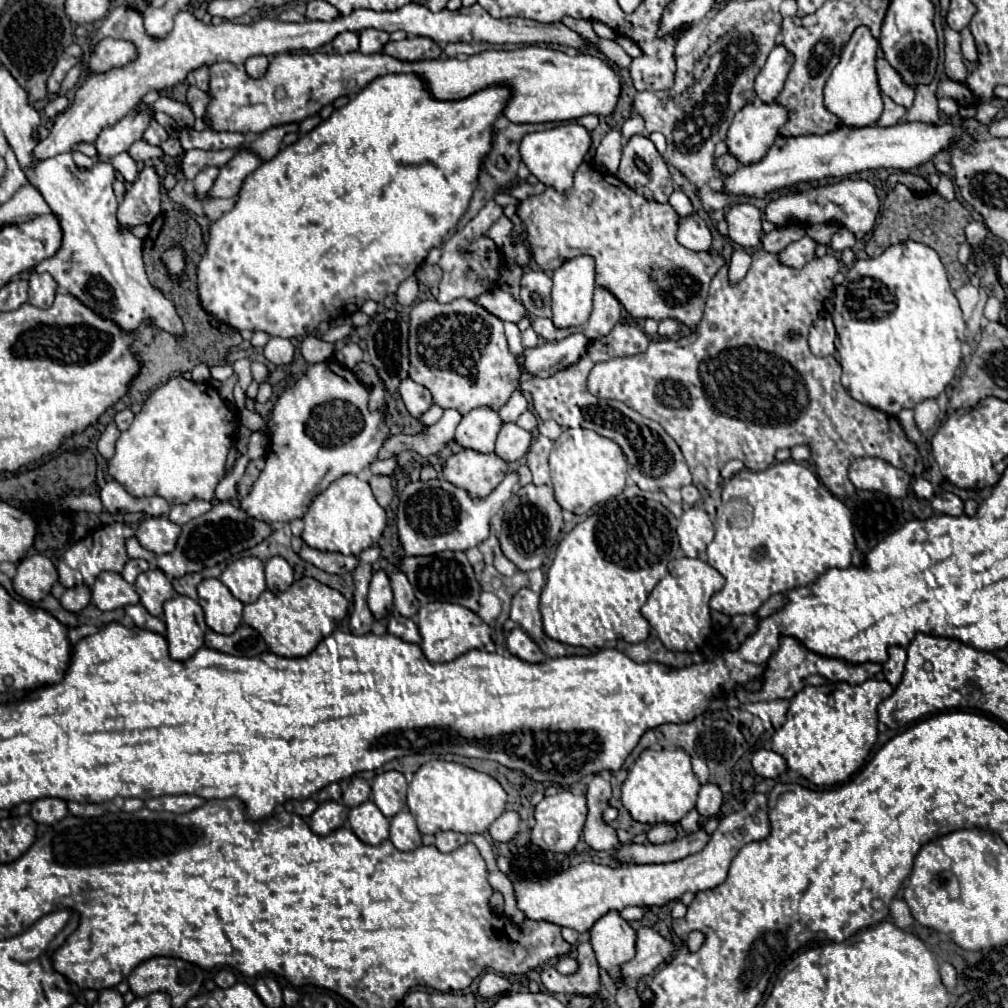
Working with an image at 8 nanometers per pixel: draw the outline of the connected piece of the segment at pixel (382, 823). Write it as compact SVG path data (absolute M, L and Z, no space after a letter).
M365 801L349 811L349 825L353 833L369 845L379 845L389 837L389 819L375 807L373 801Z

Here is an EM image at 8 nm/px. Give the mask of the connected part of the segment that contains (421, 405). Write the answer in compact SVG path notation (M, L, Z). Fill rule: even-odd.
M403 379L403 383L399 385L399 393L401 393L401 399L407 407L407 411L413 415L413 417L419 417L421 413L425 413L433 403L431 403L431 393L415 383L413 379Z

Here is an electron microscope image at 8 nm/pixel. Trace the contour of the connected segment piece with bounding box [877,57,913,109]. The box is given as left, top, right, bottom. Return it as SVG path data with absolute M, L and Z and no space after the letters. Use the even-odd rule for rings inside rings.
M877 59L877 75L879 75L879 87L885 95L889 95L895 103L903 107L911 107L913 103L913 87L907 87L903 79L899 79L899 73L887 63L887 59Z

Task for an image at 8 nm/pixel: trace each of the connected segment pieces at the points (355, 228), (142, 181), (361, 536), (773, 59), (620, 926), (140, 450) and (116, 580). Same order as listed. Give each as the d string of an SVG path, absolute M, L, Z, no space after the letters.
M399 73L399 75L383 75L371 81L359 95L355 95L345 107L335 109L329 119L321 121L313 131L299 137L297 143L281 149L271 161L265 161L255 173L251 173L237 197L235 207L229 213L223 213L209 229L207 251L201 257L197 267L197 283L199 283L199 299L205 311L215 315L217 319L233 325L235 329L251 329L251 331L267 331L271 337L305 337L311 335L321 321L331 321L337 315L347 317L359 311L359 307L373 299L383 301L387 295L397 291L397 285L411 277L417 267L425 261L431 247L441 247L443 237L459 223L463 217L471 195L479 177L479 159L491 151L493 145L493 125L501 117L507 101L511 97L511 89L507 85L493 85L481 89L465 99L457 101L439 101L427 89L427 83L421 75L415 73Z
M143 167L119 203L119 223L123 227L153 223L153 219L161 213L161 177L157 167Z
M343 475L313 499L303 523L305 529L301 537L309 547L319 551L339 551L343 555L359 555L363 549L379 541L387 515L377 503L367 481L361 481L355 475Z
M777 45L767 57L767 63L763 65L763 69L755 79L755 91L765 103L775 101L777 95L781 93L791 63L793 63L793 55L783 45Z
M617 911L603 915L591 933L591 945L595 949L599 967L615 981L621 983L621 965L635 957L635 931L627 921L619 917Z
M183 377L169 379L163 387L159 387L159 391L153 391L147 397L131 427L121 433L115 457L109 461L109 473L135 497L159 495L169 503L189 503L193 499L211 501L217 483L225 475L225 461L229 447L233 445L235 429L235 413L213 387L207 383L187 381Z
M103 571L93 583L93 603L101 611L113 611L131 603L139 603L139 595L119 573Z

